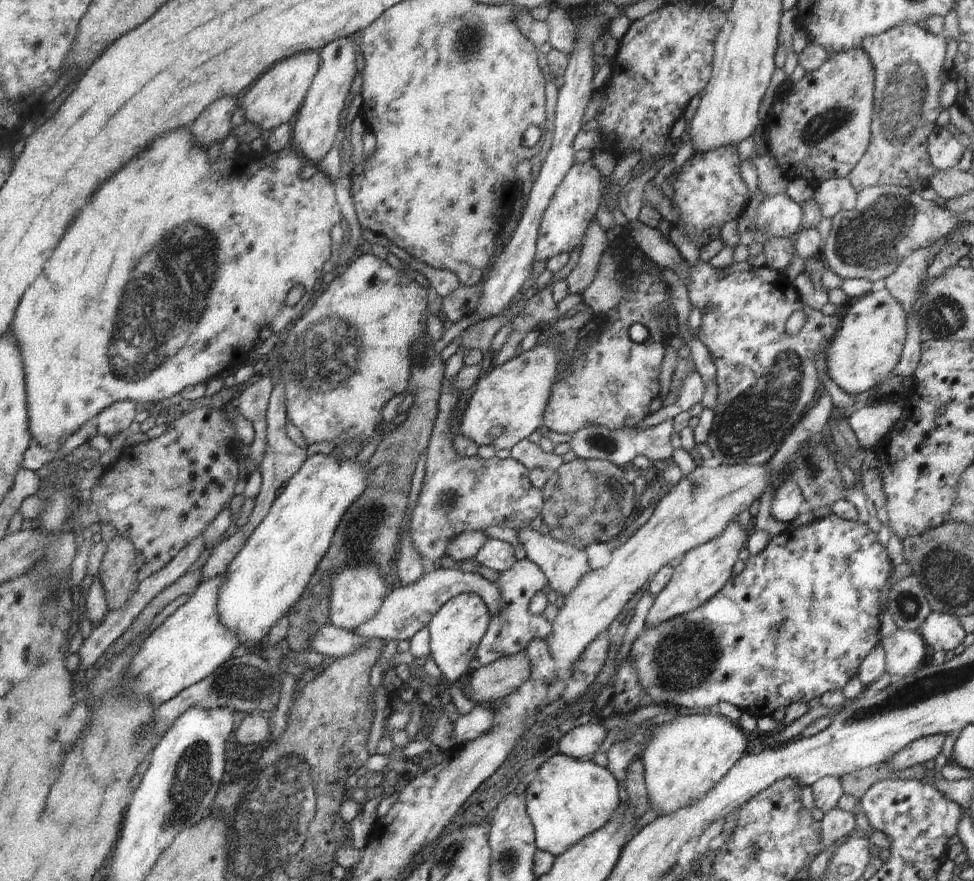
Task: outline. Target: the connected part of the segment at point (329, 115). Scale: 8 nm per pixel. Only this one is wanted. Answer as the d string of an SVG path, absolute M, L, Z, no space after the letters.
M342 36L319 50L320 68L292 123L295 149L304 154L308 164L313 164L317 168L326 154L330 152L334 140L339 137L343 129L344 123L339 119L340 113L345 108L345 100L350 94L354 76L358 74L356 55L362 55L360 48L362 48L362 42L356 41L354 36Z

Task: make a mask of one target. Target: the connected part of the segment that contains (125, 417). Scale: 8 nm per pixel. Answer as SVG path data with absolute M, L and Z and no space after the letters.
M122 400L112 404L109 408L104 408L94 419L89 421L92 426L96 426L99 434L111 437L118 432L124 432L133 423L140 406L132 400Z

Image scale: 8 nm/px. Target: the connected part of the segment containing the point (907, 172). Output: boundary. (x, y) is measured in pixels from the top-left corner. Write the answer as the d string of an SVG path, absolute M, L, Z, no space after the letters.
M912 22L888 28L879 35L866 37L861 44L872 61L875 72L874 110L871 141L864 156L847 178L856 192L871 186L896 185L914 192L922 192L936 174L927 153L929 134L936 128L936 120L944 110L939 94L949 72L942 72L946 60L948 40L922 30Z

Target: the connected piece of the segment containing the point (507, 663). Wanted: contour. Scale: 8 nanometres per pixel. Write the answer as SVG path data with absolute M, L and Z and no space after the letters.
M520 651L482 665L469 674L469 684L465 693L474 703L504 699L532 676L531 658L526 651Z

